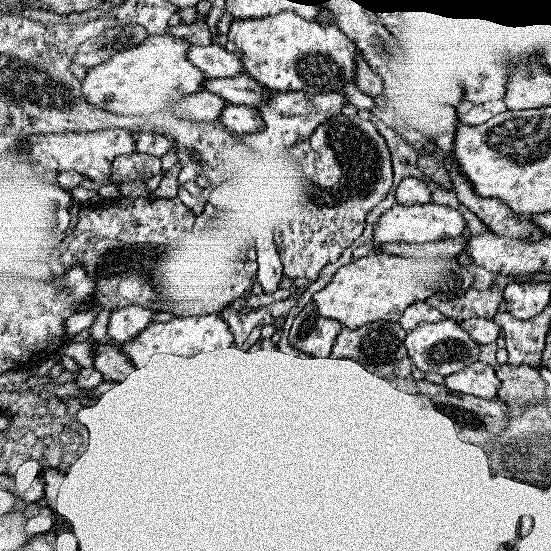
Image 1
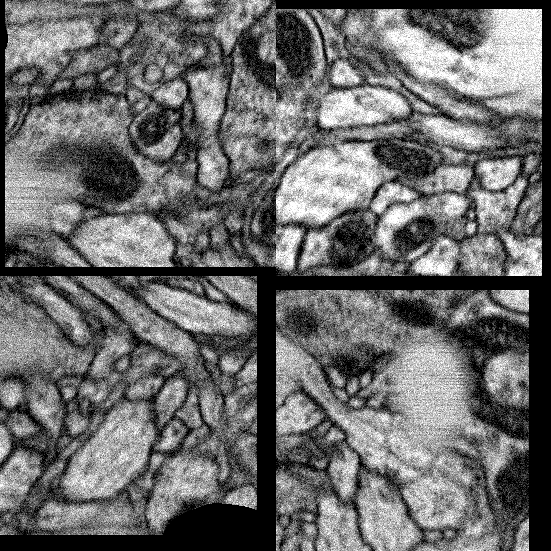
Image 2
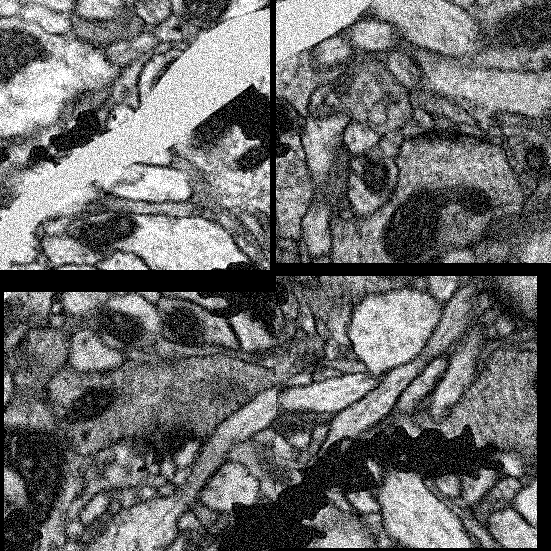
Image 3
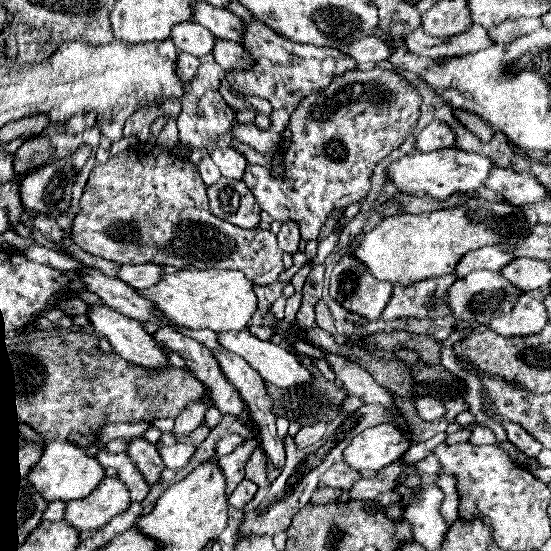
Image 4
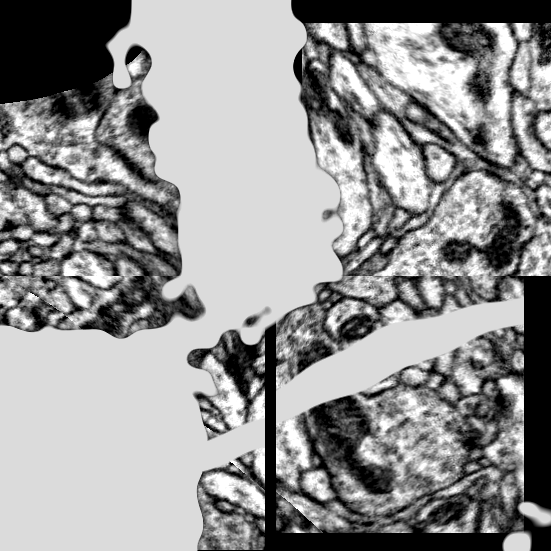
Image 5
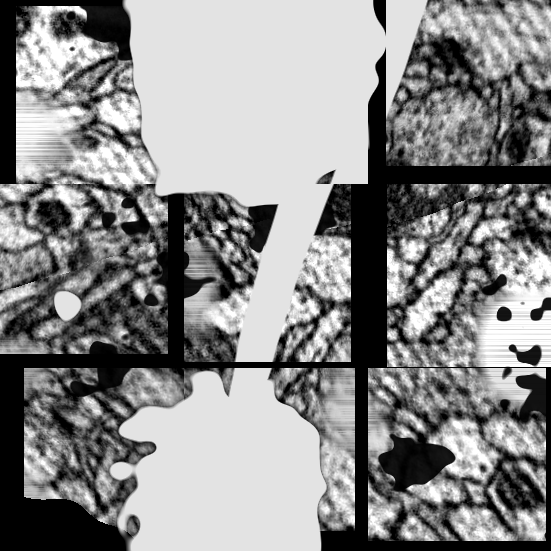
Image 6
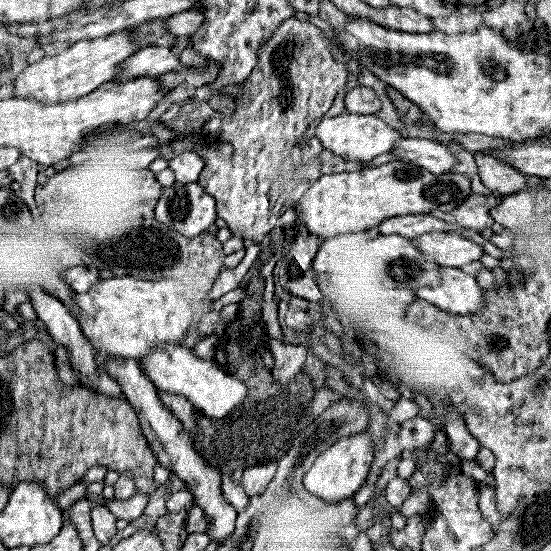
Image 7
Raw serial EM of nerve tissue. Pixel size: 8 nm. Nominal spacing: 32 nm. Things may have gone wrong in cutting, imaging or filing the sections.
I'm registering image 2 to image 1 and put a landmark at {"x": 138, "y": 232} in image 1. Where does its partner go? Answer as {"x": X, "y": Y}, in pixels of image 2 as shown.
{"x": 77, "y": 126}

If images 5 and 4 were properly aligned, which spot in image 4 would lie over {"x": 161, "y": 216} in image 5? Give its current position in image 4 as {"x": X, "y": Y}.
{"x": 440, "y": 365}

